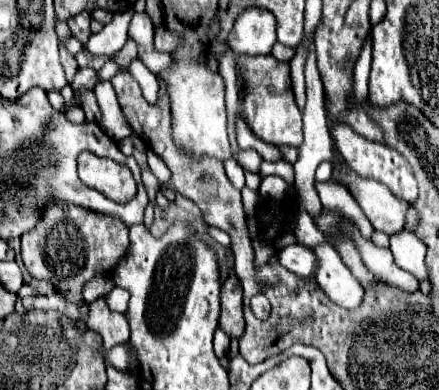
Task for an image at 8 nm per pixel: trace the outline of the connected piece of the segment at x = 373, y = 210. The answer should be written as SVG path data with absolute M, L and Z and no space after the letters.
M339 156L339 166L333 172L333 178L341 176L347 184L351 194L355 196L357 204L369 218L375 230L381 230L385 234L395 234L403 230L405 226L405 214L409 204L395 198L383 184L375 180L365 180L357 176L351 168L347 168L345 160Z

